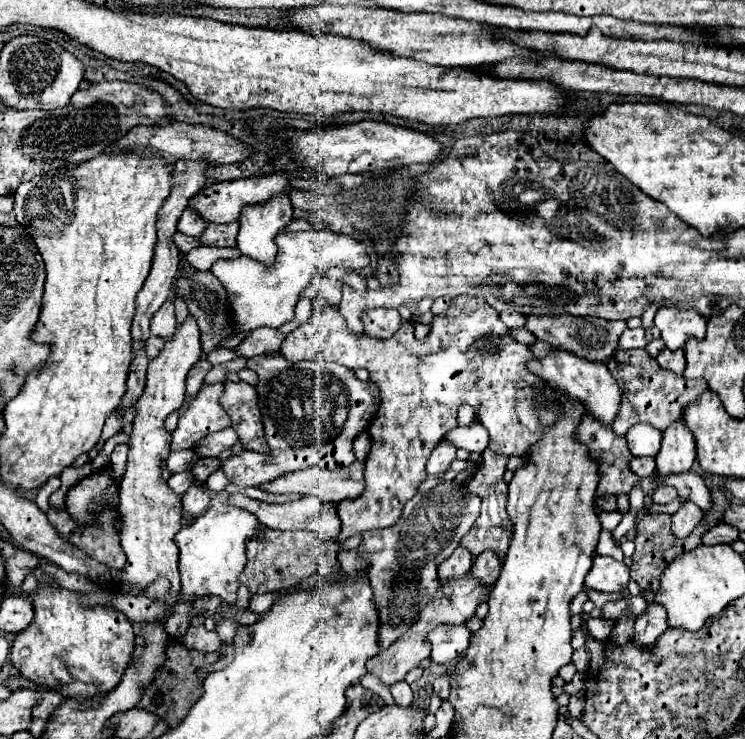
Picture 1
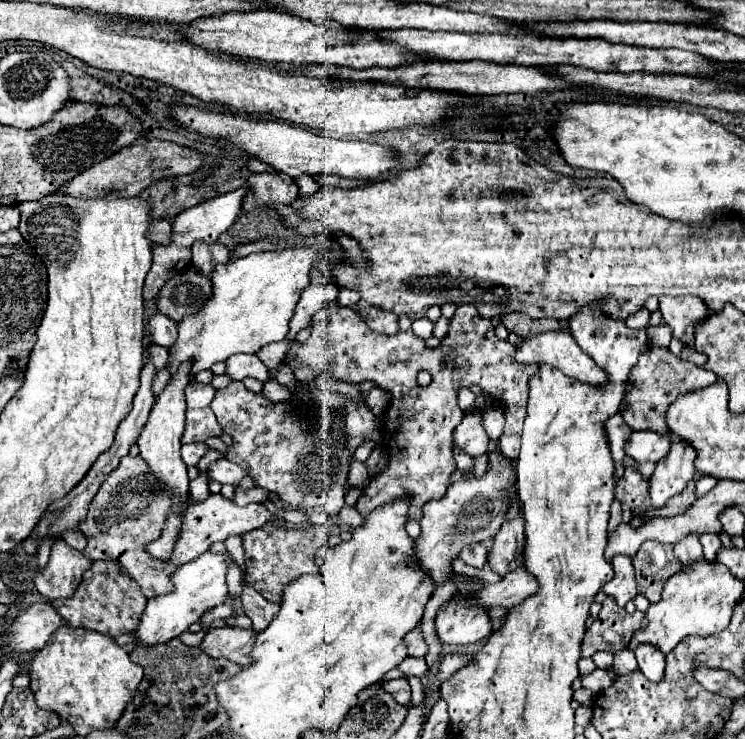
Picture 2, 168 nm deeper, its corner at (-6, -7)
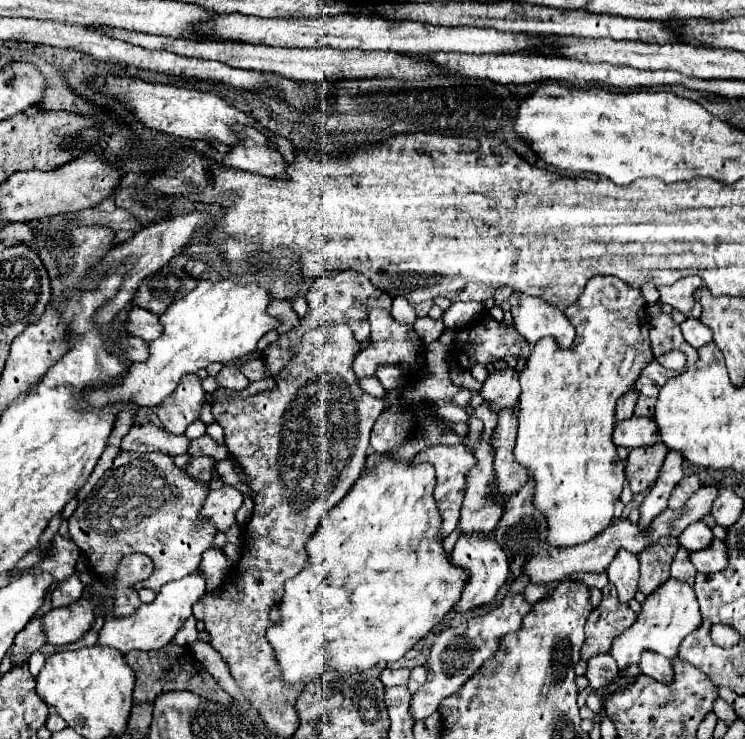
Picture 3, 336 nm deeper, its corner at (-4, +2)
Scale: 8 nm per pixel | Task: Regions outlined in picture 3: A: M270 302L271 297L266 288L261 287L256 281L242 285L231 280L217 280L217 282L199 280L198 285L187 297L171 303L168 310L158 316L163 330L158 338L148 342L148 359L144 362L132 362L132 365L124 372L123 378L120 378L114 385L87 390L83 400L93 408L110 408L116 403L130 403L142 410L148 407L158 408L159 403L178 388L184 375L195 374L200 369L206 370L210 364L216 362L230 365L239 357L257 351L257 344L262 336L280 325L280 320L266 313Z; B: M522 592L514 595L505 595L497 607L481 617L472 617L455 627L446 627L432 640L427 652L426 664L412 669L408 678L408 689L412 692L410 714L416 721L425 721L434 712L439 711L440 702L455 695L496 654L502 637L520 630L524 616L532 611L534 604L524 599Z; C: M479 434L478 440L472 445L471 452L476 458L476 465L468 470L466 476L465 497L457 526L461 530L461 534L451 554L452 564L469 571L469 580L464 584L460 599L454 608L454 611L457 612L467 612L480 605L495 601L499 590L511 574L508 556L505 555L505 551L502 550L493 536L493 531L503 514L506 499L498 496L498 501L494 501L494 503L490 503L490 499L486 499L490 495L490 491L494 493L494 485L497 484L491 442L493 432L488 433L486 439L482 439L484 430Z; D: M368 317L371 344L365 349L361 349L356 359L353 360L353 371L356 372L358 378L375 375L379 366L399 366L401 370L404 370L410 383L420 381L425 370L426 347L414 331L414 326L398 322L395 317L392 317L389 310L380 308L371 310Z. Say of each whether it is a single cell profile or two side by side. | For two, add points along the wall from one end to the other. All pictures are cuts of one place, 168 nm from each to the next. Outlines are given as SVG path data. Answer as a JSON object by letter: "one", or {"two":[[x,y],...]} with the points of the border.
{"A":"one","B":{"two":[[423,666],[426,677],[412,693]]},"C":{"two":[[492,533],[463,532],[461,534]]},"D":"one"}

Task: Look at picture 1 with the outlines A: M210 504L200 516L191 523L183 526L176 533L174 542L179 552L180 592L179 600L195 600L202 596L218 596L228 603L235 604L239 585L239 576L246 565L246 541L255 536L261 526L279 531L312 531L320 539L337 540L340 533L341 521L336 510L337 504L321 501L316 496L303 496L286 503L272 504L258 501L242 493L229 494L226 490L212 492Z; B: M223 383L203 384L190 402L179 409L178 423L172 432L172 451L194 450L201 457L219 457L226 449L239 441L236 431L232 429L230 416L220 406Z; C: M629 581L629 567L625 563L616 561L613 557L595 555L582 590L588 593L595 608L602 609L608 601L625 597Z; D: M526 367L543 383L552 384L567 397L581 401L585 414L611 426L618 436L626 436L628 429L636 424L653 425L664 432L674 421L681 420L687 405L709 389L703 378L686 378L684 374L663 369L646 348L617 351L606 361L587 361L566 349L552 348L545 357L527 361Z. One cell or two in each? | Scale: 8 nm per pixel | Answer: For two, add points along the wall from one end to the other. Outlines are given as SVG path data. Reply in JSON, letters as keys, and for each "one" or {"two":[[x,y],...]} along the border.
{"A":{"two":[[231,494],[228,497],[228,503],[231,506],[246,509],[260,526]]},"B":{"two":[[230,427],[227,426],[203,436],[193,445],[193,449]]},"C":{"two":[[585,586],[603,592],[625,592]]},"D":{"two":[[610,360],[607,363],[607,369],[617,384],[620,393],[619,408],[611,426]]}}

